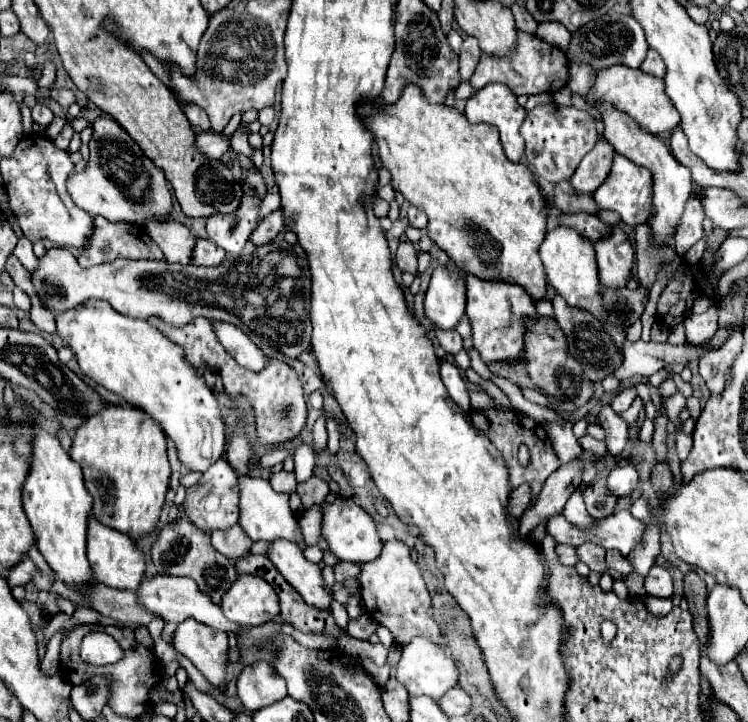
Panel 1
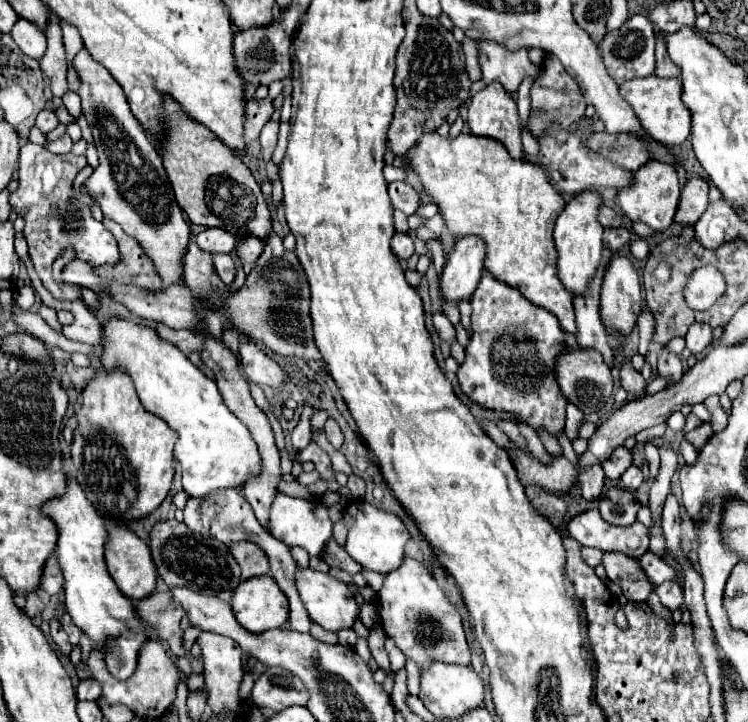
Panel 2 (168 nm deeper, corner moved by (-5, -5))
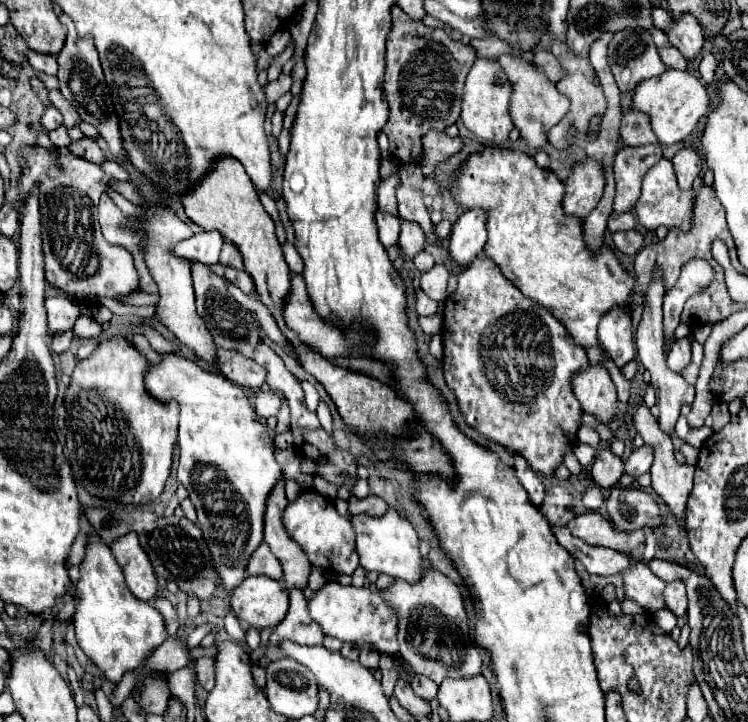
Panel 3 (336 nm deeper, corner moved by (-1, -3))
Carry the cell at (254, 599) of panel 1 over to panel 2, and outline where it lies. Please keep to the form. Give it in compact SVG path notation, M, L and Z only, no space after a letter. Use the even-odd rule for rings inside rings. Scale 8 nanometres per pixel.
M272 576L242 580L232 596L238 622L252 632L280 628L288 620L288 602Z

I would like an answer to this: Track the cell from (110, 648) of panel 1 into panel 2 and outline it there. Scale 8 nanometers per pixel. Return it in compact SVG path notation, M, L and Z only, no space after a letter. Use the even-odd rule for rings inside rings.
M70 476L66 480L66 492L60 498L48 500L42 506L42 514L48 516L58 528L58 544L54 548L54 554L64 574L68 614L72 616L74 624L80 630L84 630L94 642L106 644L110 638L116 638L116 648L106 654L106 664L114 678L126 680L136 668L138 650L146 640L146 630L142 620L134 612L132 600L118 590L118 586L114 584L114 580L106 570L104 542L108 532L104 520L94 510L94 506L86 500L78 482ZM90 586L92 586L92 596L90 596Z

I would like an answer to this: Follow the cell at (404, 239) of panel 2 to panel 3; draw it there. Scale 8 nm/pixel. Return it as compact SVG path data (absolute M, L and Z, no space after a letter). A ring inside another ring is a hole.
M376 210L374 214L376 218L376 226L378 226L378 236L384 248L390 248L398 242L398 234L400 234L400 220L394 214L384 214L380 210Z

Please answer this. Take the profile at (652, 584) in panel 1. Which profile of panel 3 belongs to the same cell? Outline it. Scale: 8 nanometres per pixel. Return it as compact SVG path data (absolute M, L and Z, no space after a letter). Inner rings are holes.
M670 582L664 590L664 600L666 606L680 618L686 614L688 608L688 598L686 598L686 588L682 582Z

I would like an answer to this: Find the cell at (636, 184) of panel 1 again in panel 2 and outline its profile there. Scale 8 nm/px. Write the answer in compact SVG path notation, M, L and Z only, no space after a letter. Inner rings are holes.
M650 160L632 174L632 182L626 188L618 190L616 208L622 212L624 218L632 222L644 222L652 230L666 230L674 220L678 196L680 196L680 186L678 186L676 170L672 166L666 166L664 162Z

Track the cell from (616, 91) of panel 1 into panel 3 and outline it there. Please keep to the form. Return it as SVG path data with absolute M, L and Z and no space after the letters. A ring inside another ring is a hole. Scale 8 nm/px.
M666 70L662 76L644 80L632 94L632 110L642 110L650 114L652 130L658 136L660 144L674 144L682 142L690 132L696 128L696 124L708 114L710 110L710 94L704 82L690 74L680 70Z

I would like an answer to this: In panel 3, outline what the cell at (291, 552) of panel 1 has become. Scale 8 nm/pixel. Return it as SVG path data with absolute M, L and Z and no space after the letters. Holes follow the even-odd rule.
M328 582L322 590L314 594L314 598L308 602L310 616L322 626L326 636L338 638L342 642L352 642L358 646L370 644L376 652L388 654L390 658L400 658L398 654L398 614L396 610L386 604L386 600L376 592L370 592L368 588L354 588L354 586L342 586L338 582Z

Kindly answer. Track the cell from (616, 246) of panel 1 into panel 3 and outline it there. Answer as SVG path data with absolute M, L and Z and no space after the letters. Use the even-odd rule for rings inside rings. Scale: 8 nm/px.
M614 308L600 320L598 338L604 352L620 370L636 358L632 340L632 316L626 308Z

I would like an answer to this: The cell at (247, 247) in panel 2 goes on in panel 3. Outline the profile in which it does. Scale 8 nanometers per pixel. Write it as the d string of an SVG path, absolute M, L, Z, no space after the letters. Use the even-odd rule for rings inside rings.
M224 242L224 246L222 246L222 252L220 252L220 264L230 266L230 268L236 268L236 270L244 270L242 256L240 256L238 248L234 248L234 244L230 244L230 242Z

